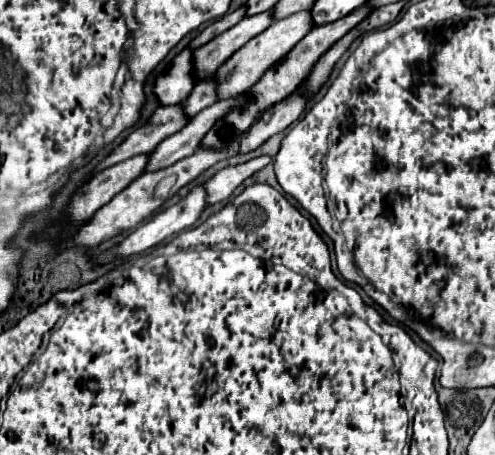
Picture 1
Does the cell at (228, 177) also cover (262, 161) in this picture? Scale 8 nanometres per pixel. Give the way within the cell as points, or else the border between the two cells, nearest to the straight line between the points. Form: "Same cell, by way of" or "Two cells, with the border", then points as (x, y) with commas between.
Same cell, by way of (245, 172)

